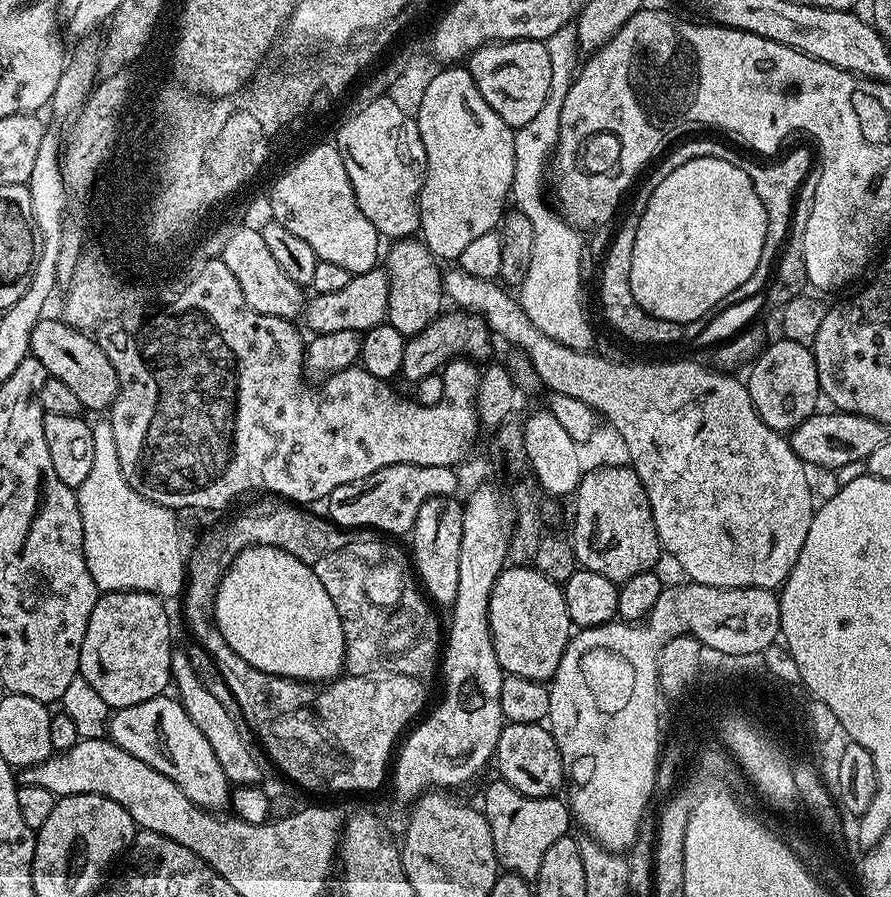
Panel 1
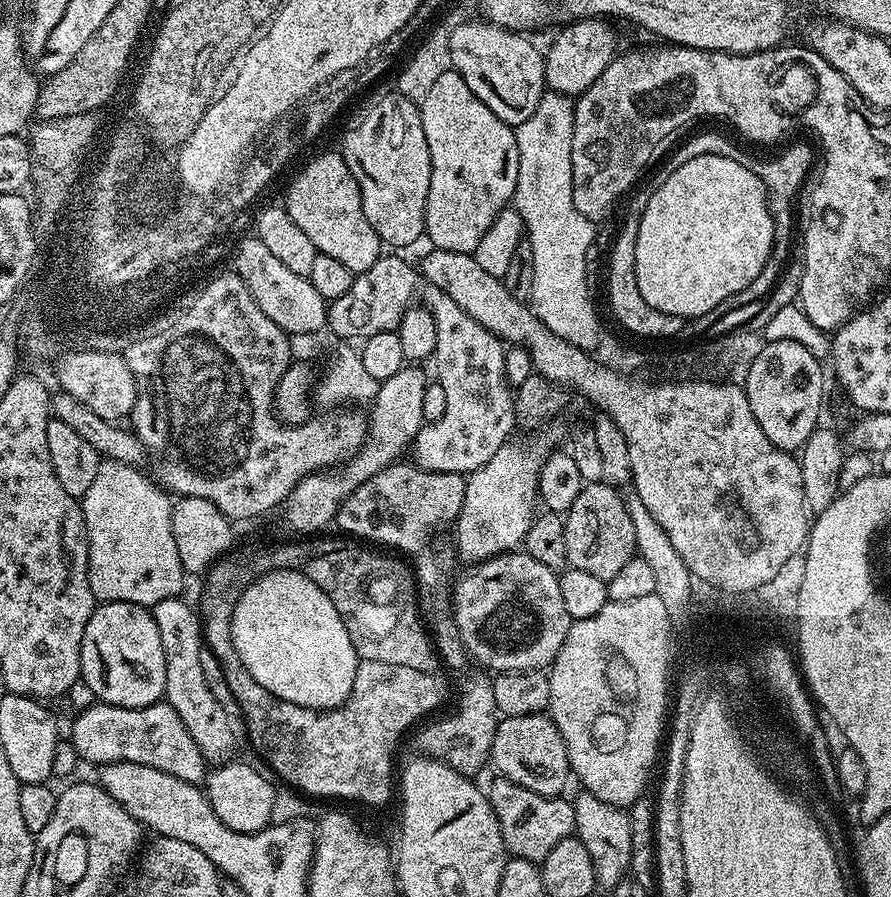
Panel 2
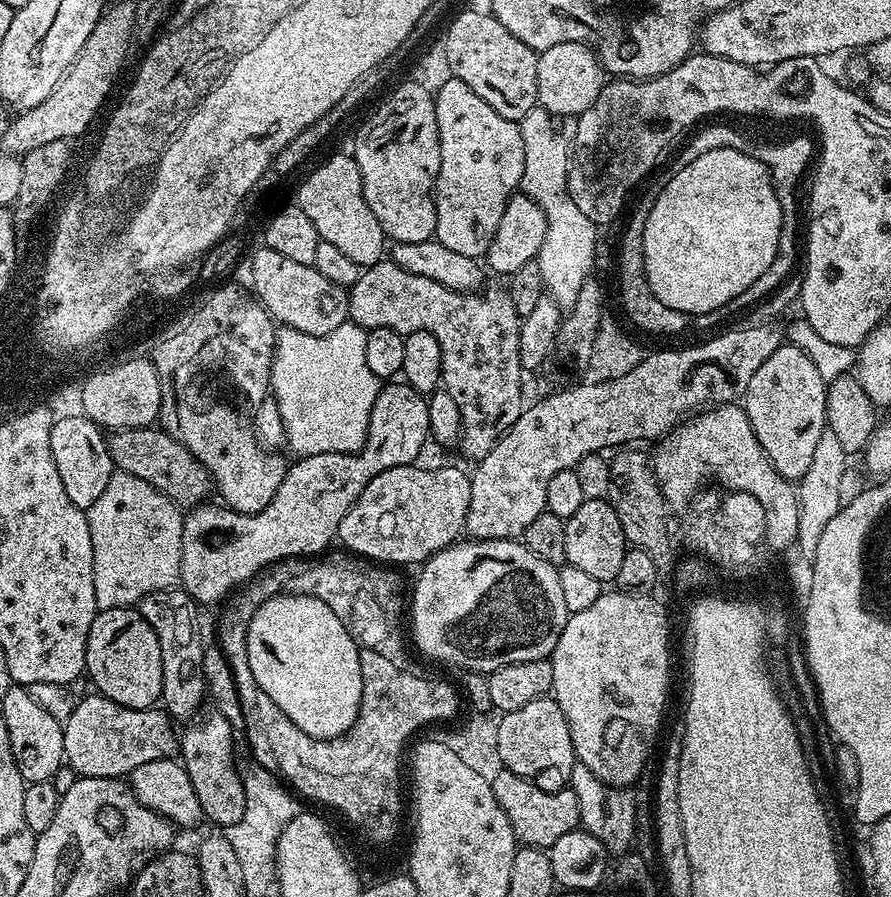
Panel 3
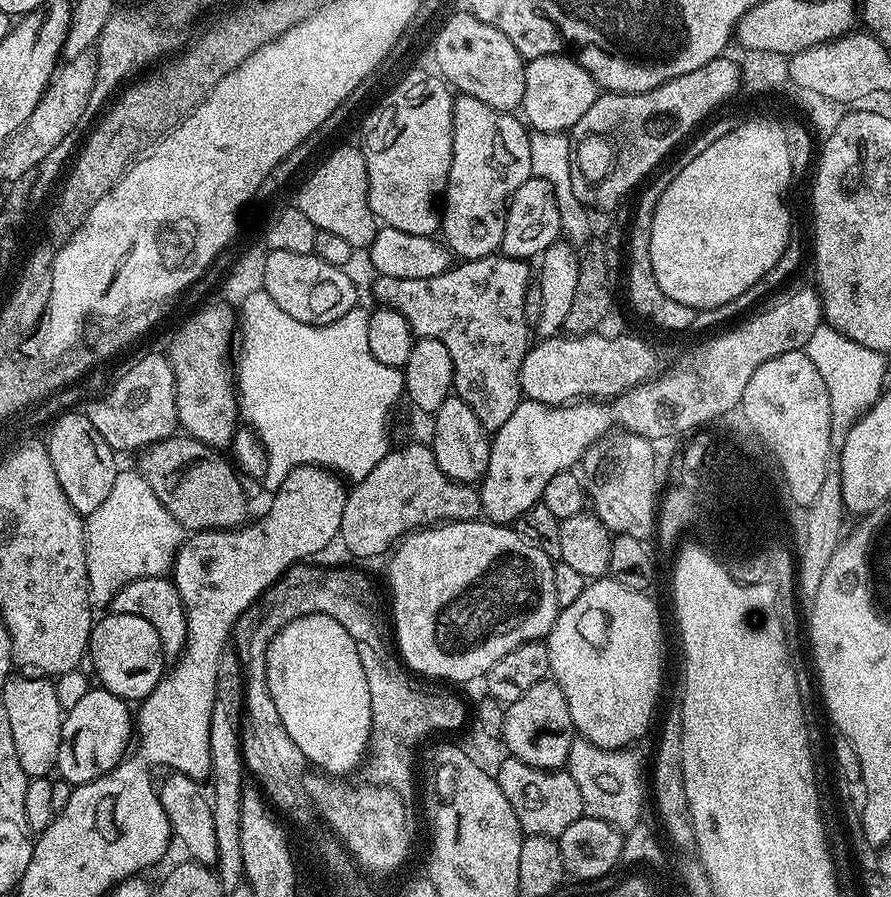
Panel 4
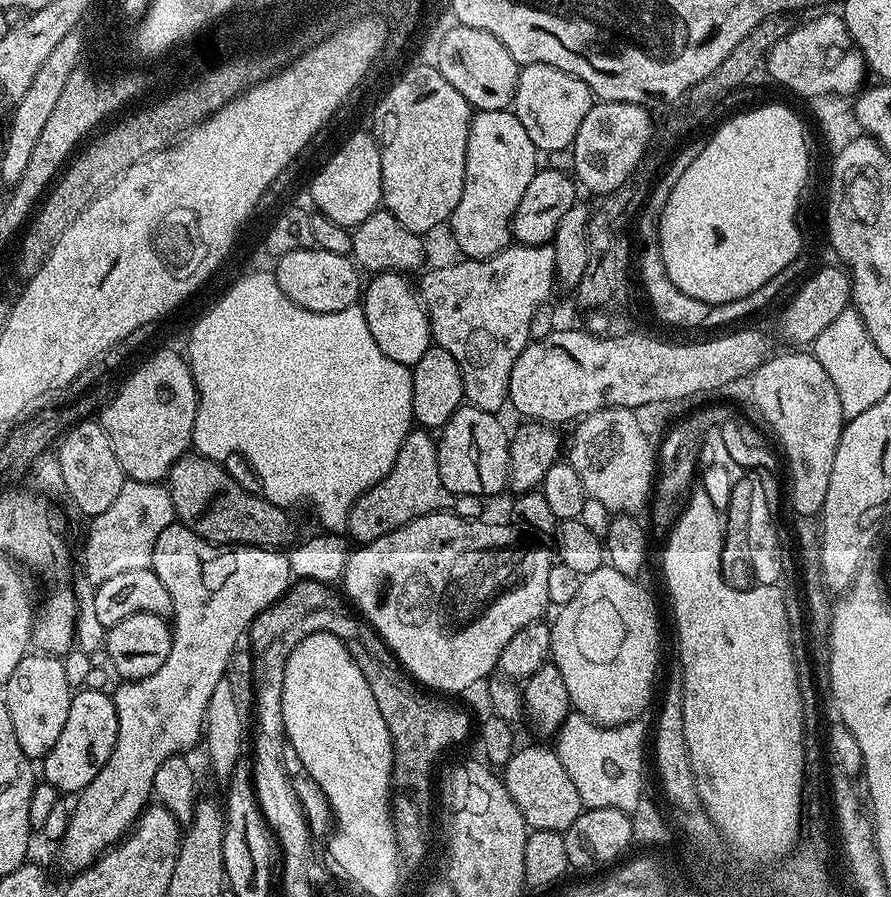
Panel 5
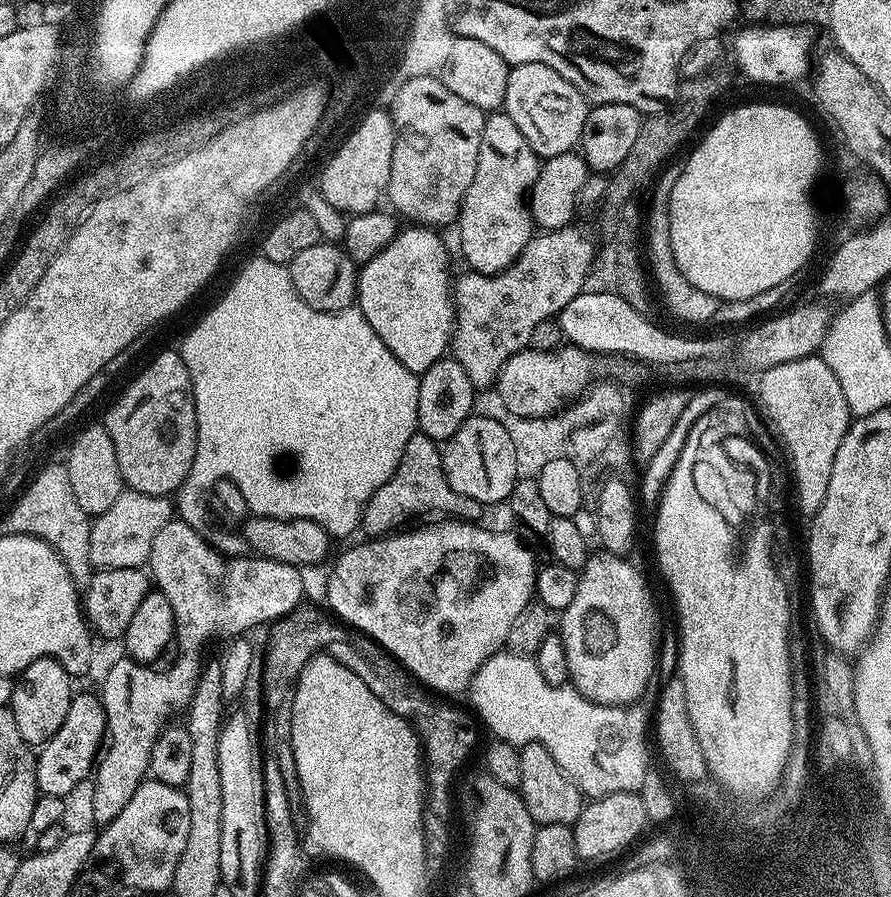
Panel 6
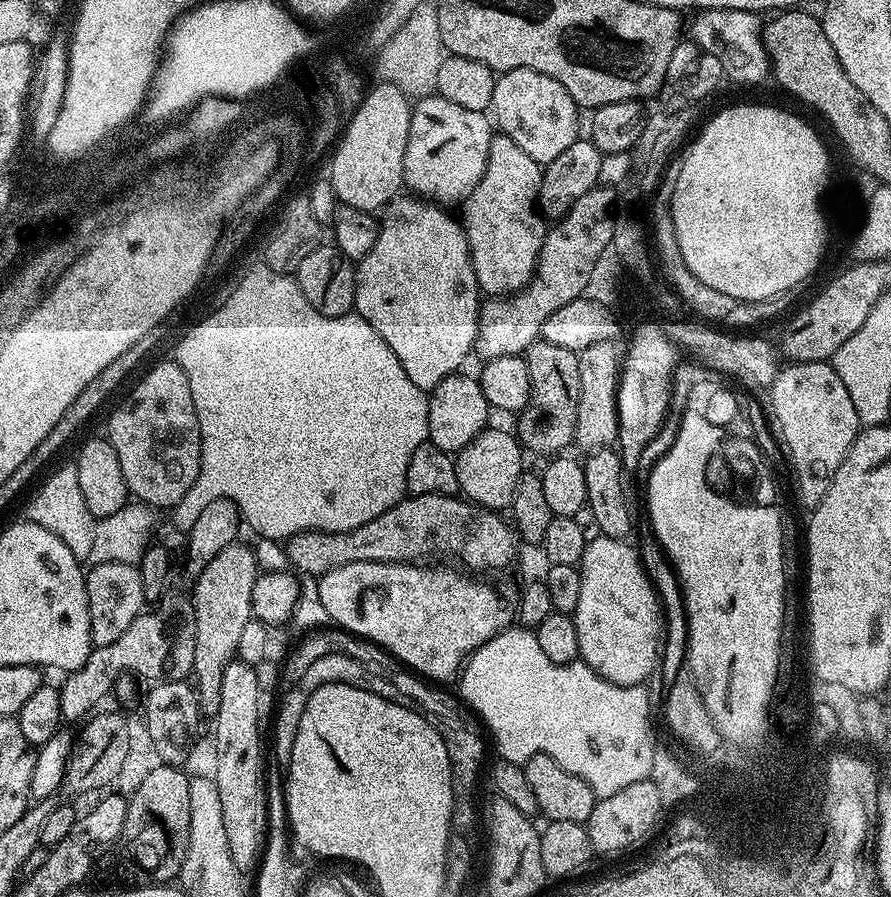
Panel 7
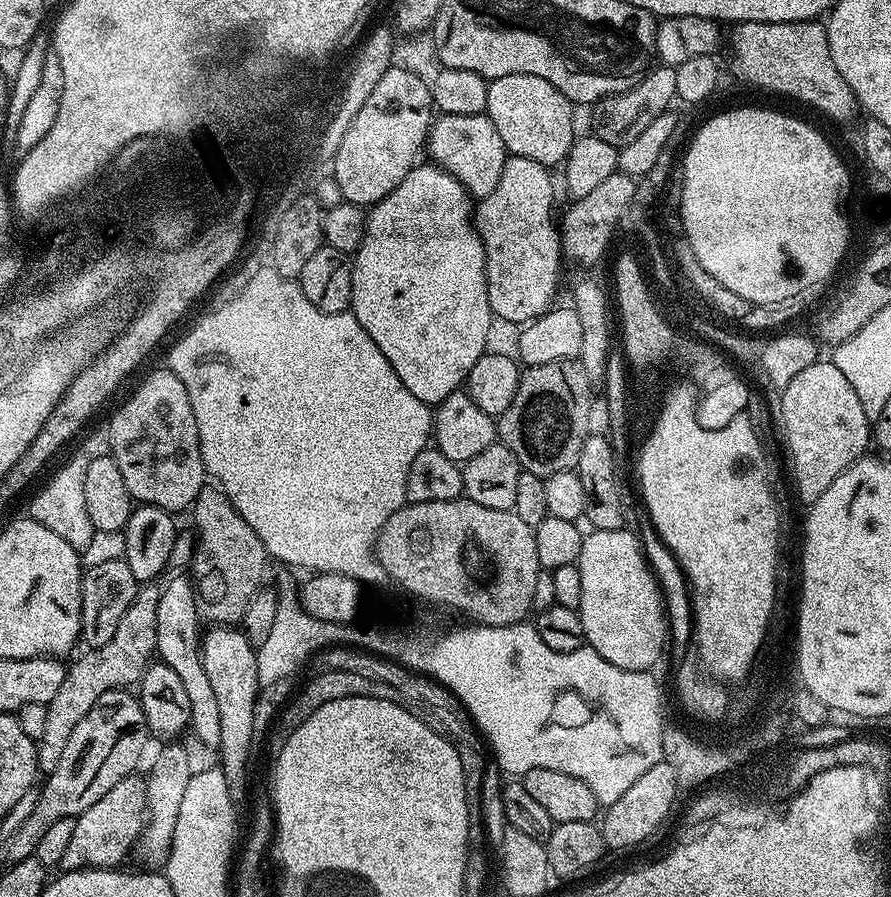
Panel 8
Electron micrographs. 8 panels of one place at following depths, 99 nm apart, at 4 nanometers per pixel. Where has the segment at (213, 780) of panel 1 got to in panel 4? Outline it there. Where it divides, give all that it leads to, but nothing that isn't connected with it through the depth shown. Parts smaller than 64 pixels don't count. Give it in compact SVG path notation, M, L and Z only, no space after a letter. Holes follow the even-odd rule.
M103 686L95 687L82 693L64 713L56 770L74 786L93 781L120 764L134 738L134 712L129 701L110 694Z

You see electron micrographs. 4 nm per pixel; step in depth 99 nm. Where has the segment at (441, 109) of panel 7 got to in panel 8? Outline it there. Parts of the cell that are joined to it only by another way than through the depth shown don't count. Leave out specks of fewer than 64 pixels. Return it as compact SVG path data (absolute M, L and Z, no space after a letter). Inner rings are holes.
M487 114L441 115L429 131L426 152L427 155L432 155L429 157L441 168L458 178L458 182L462 182L462 186L477 201L494 192L494 186L498 186L498 178L502 178L502 166L510 155L504 147L502 137L498 135L498 129L494 127L494 122L490 122Z

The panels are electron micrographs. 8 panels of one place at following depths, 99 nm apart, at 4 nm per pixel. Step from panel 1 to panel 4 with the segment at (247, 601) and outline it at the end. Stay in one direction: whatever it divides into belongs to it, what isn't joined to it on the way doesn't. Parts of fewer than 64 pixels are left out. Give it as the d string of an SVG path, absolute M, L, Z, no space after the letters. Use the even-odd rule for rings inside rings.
M306 614L300 616L296 620L290 621L281 632L277 632L275 638L268 644L268 652L265 656L266 662L266 678L270 686L270 698L274 702L274 706L278 710L278 718L282 718L282 726L286 730L286 734L294 740L295 746L304 755L305 761L309 765L317 764L324 772L333 772L334 775L340 776L343 772L354 773L361 767L362 757L368 750L368 739L372 733L371 722L371 698L370 686L367 685L366 673L362 668L361 659L358 658L358 646L356 639L349 634L346 626L342 626L342 622L338 622L334 618L330 618L326 614Z

